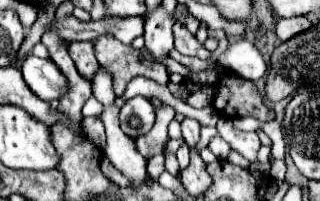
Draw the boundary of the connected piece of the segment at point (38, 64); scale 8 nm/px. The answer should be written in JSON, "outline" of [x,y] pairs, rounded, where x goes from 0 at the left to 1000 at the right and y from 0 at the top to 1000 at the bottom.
{"outline":[[[88,274],[63,353],[81,423],[138,502],[188,493],[206,463],[206,383],[188,363],[163,294]]]}

